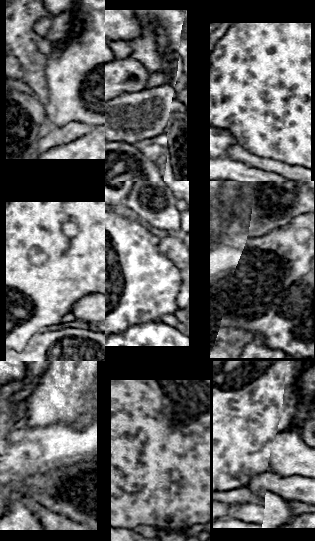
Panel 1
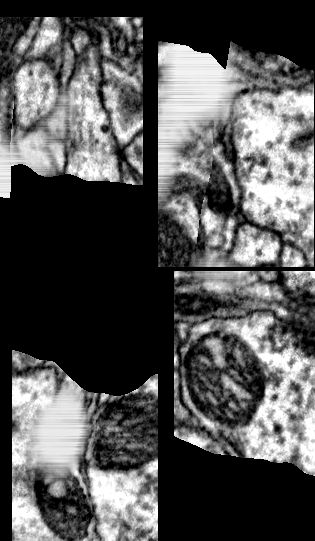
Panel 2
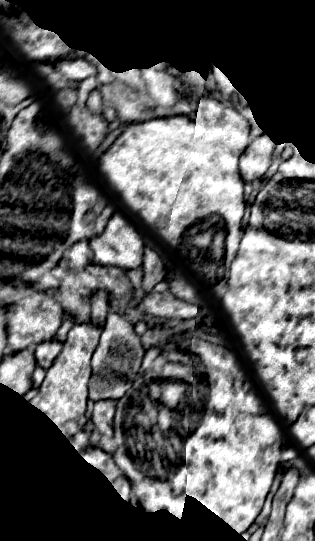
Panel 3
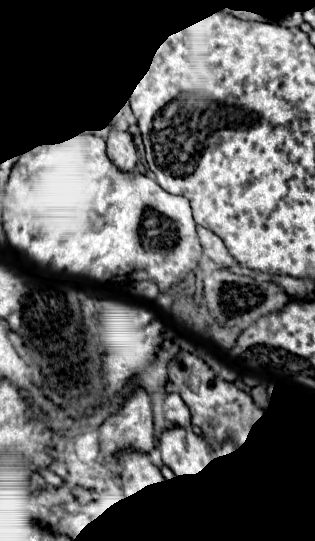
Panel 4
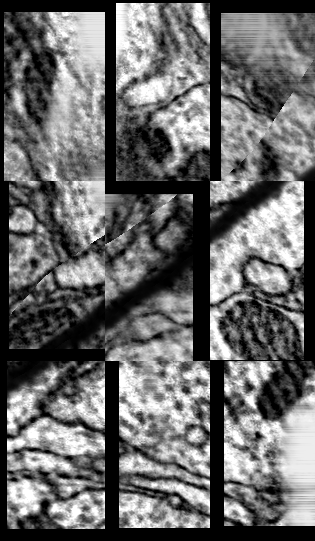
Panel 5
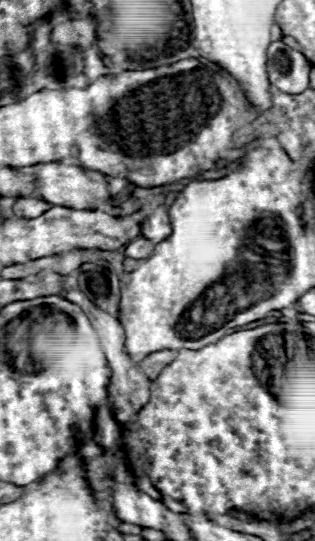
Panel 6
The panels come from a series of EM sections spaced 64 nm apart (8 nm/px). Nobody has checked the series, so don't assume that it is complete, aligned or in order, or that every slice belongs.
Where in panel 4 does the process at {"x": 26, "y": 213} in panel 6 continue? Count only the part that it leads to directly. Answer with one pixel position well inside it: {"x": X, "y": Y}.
{"x": 174, "y": 409}

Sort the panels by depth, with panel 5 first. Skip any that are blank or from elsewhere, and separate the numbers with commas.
5, 4, 1, 3, 2, 6

